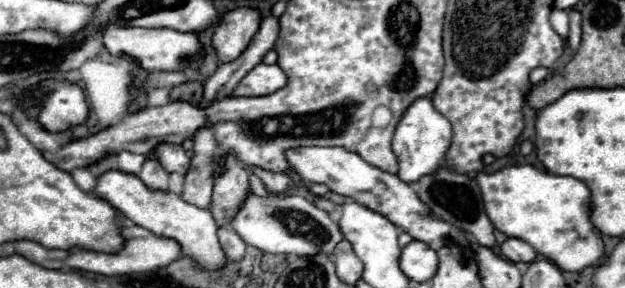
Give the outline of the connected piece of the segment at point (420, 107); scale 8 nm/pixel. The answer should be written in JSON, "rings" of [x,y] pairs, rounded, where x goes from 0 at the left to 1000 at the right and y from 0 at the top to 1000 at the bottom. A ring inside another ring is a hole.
{"rings":[[[669,340],[643,403],[643,417],[634,438],[630,486],[627,486],[627,521],[637,549],[637,618],[659,639],[682,611],[685,597],[698,597],[698,583],[707,576],[710,542],[717,528],[717,500],[723,486],[723,438],[720,424],[694,382],[691,347]]]}

